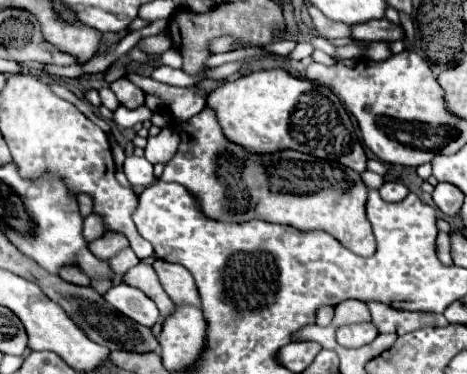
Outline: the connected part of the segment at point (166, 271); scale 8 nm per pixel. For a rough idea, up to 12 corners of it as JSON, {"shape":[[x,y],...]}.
{"shape":[[156,259],[154,269],[176,305],[200,309],[192,273]]}

